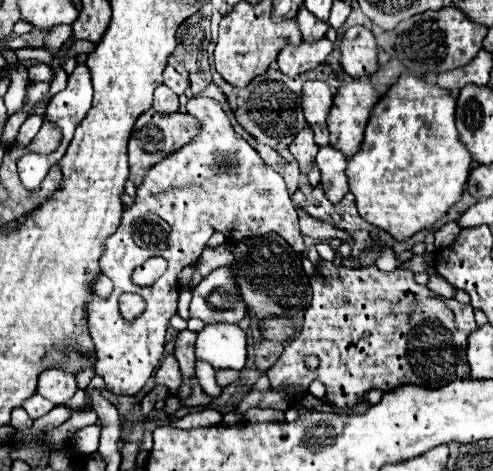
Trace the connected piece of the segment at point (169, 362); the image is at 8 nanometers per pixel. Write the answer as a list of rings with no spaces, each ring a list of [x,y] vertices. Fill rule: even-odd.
[[[168,356],[162,360],[162,366],[156,372],[156,384],[164,384],[170,388],[170,392],[176,392],[180,388],[180,370],[178,370],[178,362],[174,356]]]

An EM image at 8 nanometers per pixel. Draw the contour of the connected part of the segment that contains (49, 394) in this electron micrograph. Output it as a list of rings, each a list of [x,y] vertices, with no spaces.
[[[48,368],[38,378],[38,394],[54,404],[66,404],[78,390],[76,374],[64,368]]]

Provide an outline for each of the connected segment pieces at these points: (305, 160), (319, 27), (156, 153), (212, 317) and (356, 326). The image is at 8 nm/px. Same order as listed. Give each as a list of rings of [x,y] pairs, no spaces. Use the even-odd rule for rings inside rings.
[[[310,126],[302,128],[294,142],[290,144],[290,152],[294,154],[294,158],[298,160],[300,164],[300,170],[308,176],[308,182],[310,186],[318,186],[320,184],[320,170],[316,166],[316,152],[318,152],[318,146],[314,142],[314,132]]]
[[[300,6],[300,12],[296,16],[298,24],[300,24],[300,32],[302,32],[302,38],[308,40],[308,42],[316,42],[316,40],[322,40],[330,28],[328,22],[324,20],[318,20],[312,12],[308,12],[306,6]]]
[[[154,108],[146,110],[134,124],[132,140],[130,140],[130,180],[134,186],[140,186],[144,176],[150,168],[154,168],[162,158],[170,156],[172,152],[180,150],[184,144],[190,144],[194,136],[200,134],[200,124],[194,116],[174,112],[174,114],[160,114]]]
[[[226,266],[210,272],[192,290],[190,318],[200,318],[206,324],[238,324],[244,316],[244,300],[240,300],[236,282],[232,280],[232,272],[228,272]]]
[[[320,260],[310,276],[310,286],[314,298],[304,314],[302,332],[298,332],[298,336],[284,346],[282,356],[266,372],[272,390],[286,390],[292,398],[296,398],[302,396],[314,380],[320,380],[326,386],[324,402],[340,410],[352,410],[354,404],[358,404],[358,400],[362,400],[362,396],[372,388],[382,392],[390,392],[406,384],[440,388],[456,378],[470,376],[466,338],[476,328],[472,306],[460,304],[454,298],[436,296],[414,280],[412,270],[402,268],[396,272],[380,272],[372,266],[352,270],[330,260]],[[310,354],[320,360],[318,368],[308,368],[304,364],[304,356]]]

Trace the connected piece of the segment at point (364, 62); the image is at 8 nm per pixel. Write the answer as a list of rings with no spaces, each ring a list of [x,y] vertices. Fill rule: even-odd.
[[[352,26],[346,30],[340,44],[340,64],[344,72],[352,78],[360,78],[362,74],[374,74],[378,70],[378,46],[372,30],[364,26]]]

